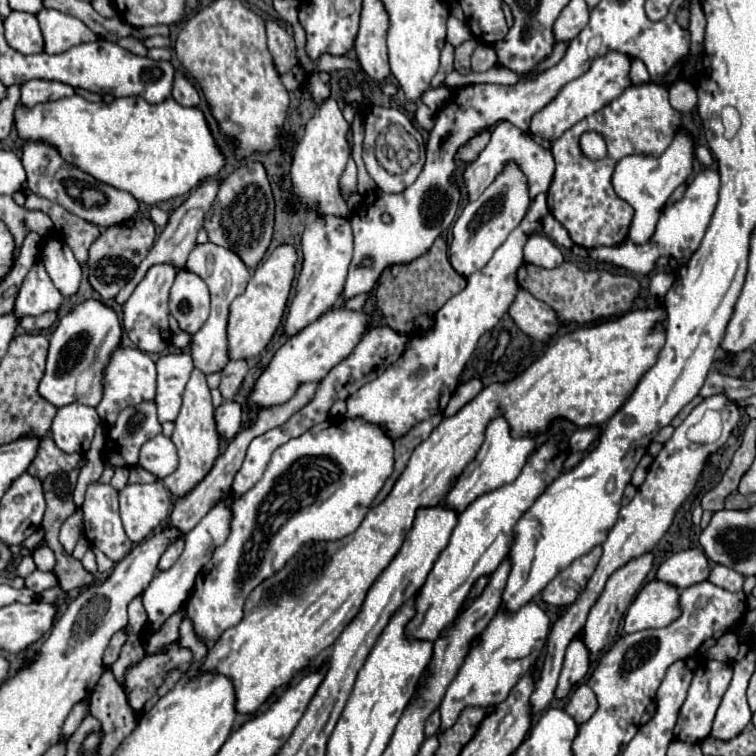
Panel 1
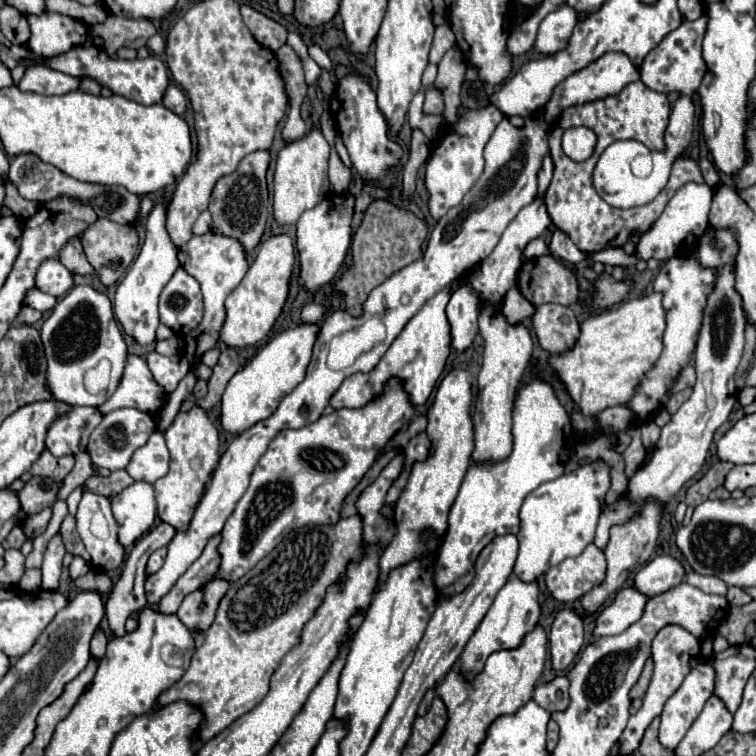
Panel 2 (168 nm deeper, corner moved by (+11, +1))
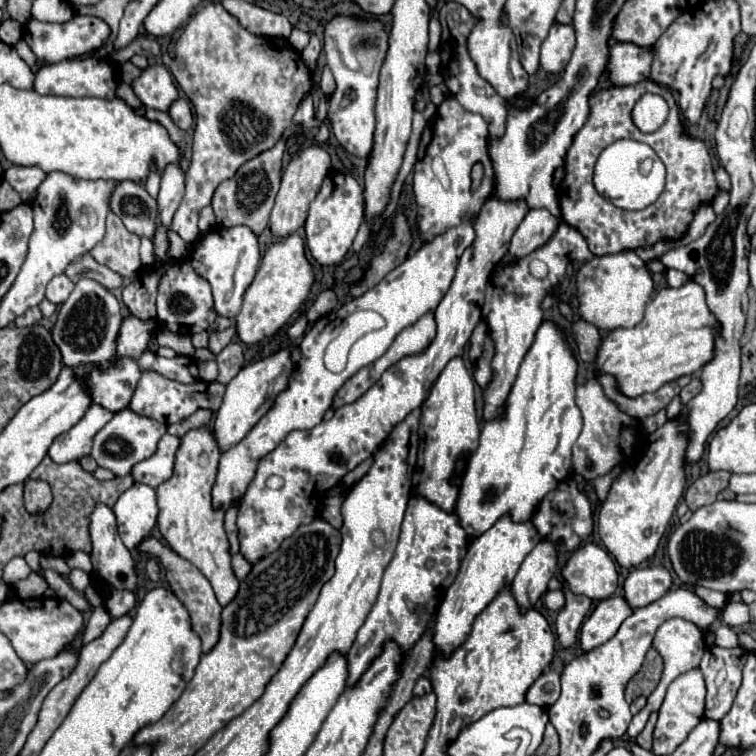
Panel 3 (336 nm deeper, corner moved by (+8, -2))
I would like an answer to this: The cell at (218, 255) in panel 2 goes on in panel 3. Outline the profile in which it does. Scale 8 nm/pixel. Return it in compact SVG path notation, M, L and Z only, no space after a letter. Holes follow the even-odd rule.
M217 227L201 239L201 243L189 255L189 261L195 267L195 271L211 283L215 311L223 317L235 319L241 309L243 295L247 287L253 283L253 277L261 261L257 235L249 227L229 227L229 229Z

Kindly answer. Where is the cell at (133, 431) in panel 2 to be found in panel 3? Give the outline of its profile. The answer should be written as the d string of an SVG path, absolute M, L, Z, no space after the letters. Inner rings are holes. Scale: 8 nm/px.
M123 409L119 413L113 415L113 419L95 435L93 439L93 451L91 457L97 461L99 467L113 471L115 475L129 475L131 469L141 463L143 459L151 457L157 451L157 443L159 439L165 435L167 427L161 425L159 421L147 419L137 415L131 409Z

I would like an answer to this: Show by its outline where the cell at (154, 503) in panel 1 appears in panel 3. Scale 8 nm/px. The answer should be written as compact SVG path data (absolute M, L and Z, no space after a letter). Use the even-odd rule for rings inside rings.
M133 483L113 505L117 529L127 549L135 549L157 523L155 489L145 483Z

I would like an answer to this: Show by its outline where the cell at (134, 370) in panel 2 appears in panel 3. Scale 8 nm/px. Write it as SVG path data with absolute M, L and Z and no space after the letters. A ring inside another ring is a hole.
M143 371L141 381L137 383L137 389L133 393L129 407L143 417L149 417L149 419L155 419L163 425L169 425L169 423L179 423L179 421L187 419L189 415L193 415L199 409L209 409L215 413L221 407L223 393L225 393L225 385L219 381L211 381L211 383L195 381L195 383L185 385L179 381L165 379L163 375L155 373L155 371Z

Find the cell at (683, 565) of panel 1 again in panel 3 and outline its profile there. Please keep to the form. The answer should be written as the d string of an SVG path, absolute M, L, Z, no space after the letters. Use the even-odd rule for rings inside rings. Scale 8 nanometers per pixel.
M635 567L623 583L623 599L631 609L639 609L663 597L669 587L671 575L665 567Z

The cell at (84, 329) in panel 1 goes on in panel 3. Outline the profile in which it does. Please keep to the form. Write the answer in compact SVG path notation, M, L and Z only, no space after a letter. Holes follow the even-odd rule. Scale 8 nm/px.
M79 279L69 299L59 307L59 315L53 327L53 341L61 349L63 363L73 367L81 379L87 379L93 403L117 413L127 409L141 369L133 359L115 361L115 339L121 325L121 311L115 295L93 279ZM115 361L115 363L113 363ZM89 373L89 377L87 377Z

